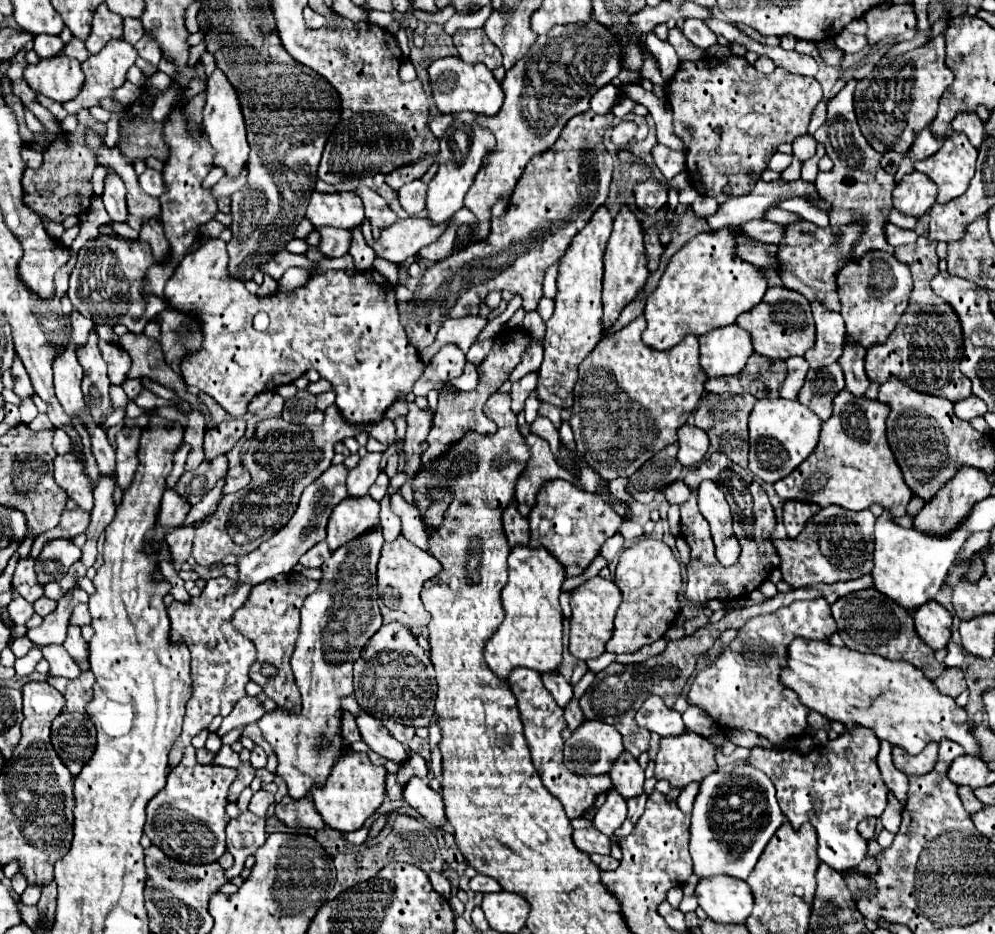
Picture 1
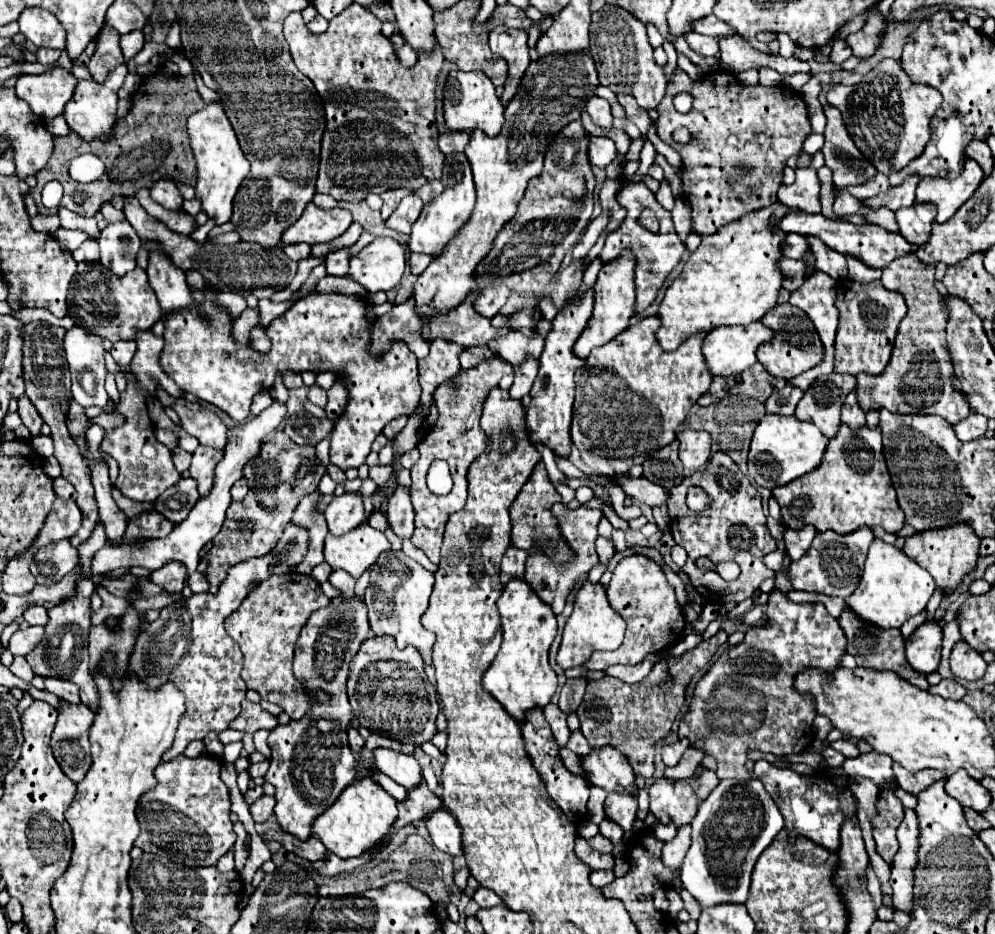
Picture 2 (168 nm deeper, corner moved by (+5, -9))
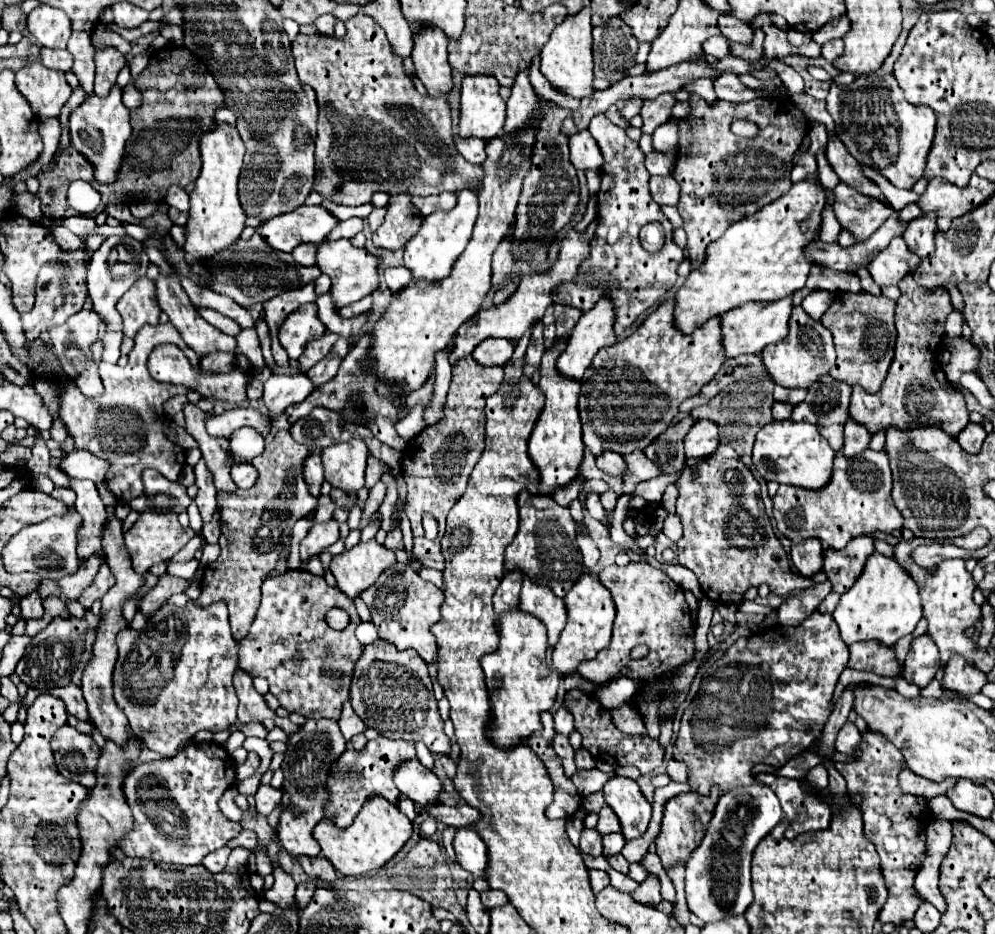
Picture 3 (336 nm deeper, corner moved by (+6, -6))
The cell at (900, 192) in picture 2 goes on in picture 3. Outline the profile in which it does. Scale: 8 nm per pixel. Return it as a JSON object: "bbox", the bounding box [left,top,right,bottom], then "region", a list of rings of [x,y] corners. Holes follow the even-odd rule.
{"bbox":[833,183,895,241],"region":[[[839,183],[835,187],[833,211],[839,223],[847,227],[857,237],[857,241],[869,239],[869,235],[895,213],[895,209],[889,203],[869,199],[867,195],[853,191],[845,183]]]}

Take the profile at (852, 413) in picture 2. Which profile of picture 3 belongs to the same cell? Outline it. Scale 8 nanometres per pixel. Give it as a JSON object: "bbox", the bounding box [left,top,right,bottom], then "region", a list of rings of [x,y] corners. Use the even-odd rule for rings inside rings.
{"bbox":[845,417,871,457],"region":[[[849,417],[845,423],[845,457],[857,457],[871,441],[869,431],[865,431],[865,427],[861,427],[861,423],[853,423],[853,419]]]}

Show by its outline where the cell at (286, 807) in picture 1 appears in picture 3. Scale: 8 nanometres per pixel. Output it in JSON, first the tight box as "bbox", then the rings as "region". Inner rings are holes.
{"bbox":[301,855,337,881],"region":[[[317,855],[317,859],[301,859],[301,867],[307,875],[319,877],[321,881],[335,881],[337,879],[333,865],[323,855]]]}

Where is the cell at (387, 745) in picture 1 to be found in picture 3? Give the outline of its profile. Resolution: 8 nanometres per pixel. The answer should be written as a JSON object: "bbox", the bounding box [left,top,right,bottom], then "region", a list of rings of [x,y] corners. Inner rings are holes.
{"bbox":[393,759,443,807],"region":[[[409,759],[409,763],[401,763],[393,779],[397,789],[421,807],[433,805],[439,801],[439,791],[443,789],[441,781],[433,771],[423,767],[417,759]]]}

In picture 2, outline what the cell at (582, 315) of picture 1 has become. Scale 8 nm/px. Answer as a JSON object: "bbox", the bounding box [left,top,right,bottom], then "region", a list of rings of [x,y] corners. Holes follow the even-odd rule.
{"bbox":[526,290,592,458],"region":[[[588,290],[582,300],[574,302],[568,300],[562,312],[552,320],[552,330],[546,336],[546,346],[540,356],[540,372],[534,382],[532,404],[526,412],[526,430],[532,444],[544,444],[548,446],[556,456],[568,458],[572,448],[570,438],[570,424],[572,424],[572,404],[574,404],[574,372],[584,364],[584,360],[574,358],[572,346],[586,328],[586,322],[590,320],[592,310],[592,290]]]}

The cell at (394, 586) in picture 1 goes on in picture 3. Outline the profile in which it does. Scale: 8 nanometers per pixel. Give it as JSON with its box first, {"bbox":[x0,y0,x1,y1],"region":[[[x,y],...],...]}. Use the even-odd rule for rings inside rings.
{"bbox":[359,565,443,661],"region":[[[407,565],[403,573],[391,569],[383,571],[377,583],[373,583],[373,587],[369,587],[369,591],[363,591],[359,597],[369,607],[371,623],[377,627],[381,639],[393,643],[397,649],[415,649],[423,657],[423,661],[435,661],[437,643],[429,627],[441,617],[439,607],[443,603],[443,591],[439,587],[423,581],[419,573],[411,565]]]}

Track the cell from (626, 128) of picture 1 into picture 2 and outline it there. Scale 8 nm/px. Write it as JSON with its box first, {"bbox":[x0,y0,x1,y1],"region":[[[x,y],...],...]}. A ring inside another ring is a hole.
{"bbox":[588,136,618,168],"region":[[[602,136],[602,138],[590,138],[590,144],[588,144],[588,160],[592,166],[598,166],[598,168],[606,168],[614,158],[618,156],[616,152],[616,146],[610,138]]]}

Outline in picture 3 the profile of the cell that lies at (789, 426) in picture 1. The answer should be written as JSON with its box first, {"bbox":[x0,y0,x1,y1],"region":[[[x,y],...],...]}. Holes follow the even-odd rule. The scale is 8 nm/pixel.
{"bbox":[753,421,835,489],"region":[[[771,421],[757,433],[753,447],[753,465],[765,481],[777,481],[787,485],[797,485],[805,489],[821,489],[833,469],[835,451],[821,439],[821,433],[813,423],[795,421]]]}

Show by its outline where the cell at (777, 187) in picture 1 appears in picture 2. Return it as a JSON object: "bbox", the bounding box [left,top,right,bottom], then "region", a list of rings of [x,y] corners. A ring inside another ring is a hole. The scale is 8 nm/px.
{"bbox":[780,212,916,268],"region":[[[790,212],[786,214],[786,218],[782,218],[780,222],[782,230],[786,232],[798,232],[802,236],[816,236],[820,238],[826,246],[830,246],[832,250],[840,252],[840,254],[848,254],[860,262],[864,262],[870,268],[886,268],[894,258],[900,258],[904,254],[916,252],[914,246],[910,246],[910,242],[906,242],[906,238],[902,238],[900,232],[888,232],[880,226],[854,226],[848,224],[844,220],[828,220],[822,214],[808,214],[808,212]]]}

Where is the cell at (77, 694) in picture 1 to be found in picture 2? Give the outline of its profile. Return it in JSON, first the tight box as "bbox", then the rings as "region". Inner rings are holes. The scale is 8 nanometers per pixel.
{"bbox":[50,702,94,782],"region":[[[62,702],[50,746],[62,772],[74,782],[80,782],[92,764],[88,742],[88,730],[92,722],[94,714],[90,708],[84,704],[68,706],[68,702]]]}

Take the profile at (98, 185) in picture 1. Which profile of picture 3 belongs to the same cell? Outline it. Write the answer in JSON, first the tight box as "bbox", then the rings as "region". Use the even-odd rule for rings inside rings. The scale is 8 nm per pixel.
{"bbox":[121,221,147,241],"region":[[[121,221],[121,227],[125,229],[125,233],[137,241],[141,239],[147,239],[147,231],[141,227],[141,225],[135,225],[135,223],[127,223],[127,221]]]}

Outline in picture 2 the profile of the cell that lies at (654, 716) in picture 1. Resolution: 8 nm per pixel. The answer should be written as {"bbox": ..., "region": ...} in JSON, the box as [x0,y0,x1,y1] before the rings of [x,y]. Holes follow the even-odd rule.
{"bbox":[662,740,688,766],"region":[[[678,740],[676,744],[668,744],[668,746],[662,746],[662,760],[666,766],[676,766],[684,754],[684,750],[688,748],[688,742],[686,740]]]}

